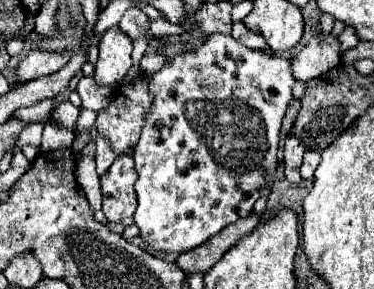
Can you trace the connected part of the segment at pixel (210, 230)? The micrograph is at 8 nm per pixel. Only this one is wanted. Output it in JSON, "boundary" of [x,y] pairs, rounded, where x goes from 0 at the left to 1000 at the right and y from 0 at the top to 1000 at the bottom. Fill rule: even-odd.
{"boundary":[[[556,121],[556,135],[519,163],[513,176],[487,170],[471,197],[449,204],[439,232],[406,260],[390,266],[396,280],[396,315],[406,322],[406,363],[390,384],[390,426],[380,439],[380,467],[369,502],[358,509],[358,557],[364,557],[364,592],[369,592],[369,626],[364,626],[364,668],[369,668],[369,723],[358,737],[364,779],[374,785],[374,820],[385,841],[396,841],[412,869],[422,875],[492,875],[508,869],[540,841],[551,841],[561,820],[588,806],[599,785],[615,772],[663,751],[674,737],[679,702],[701,682],[717,675],[727,654],[733,626],[733,592],[738,592],[738,522],[743,522],[743,460],[754,433],[754,405],[765,391],[765,370],[781,343],[781,294],[791,287],[781,253],[775,253],[775,211],[738,190],[738,183],[706,183],[706,176],[679,176],[663,163],[647,163],[620,121]]]}

